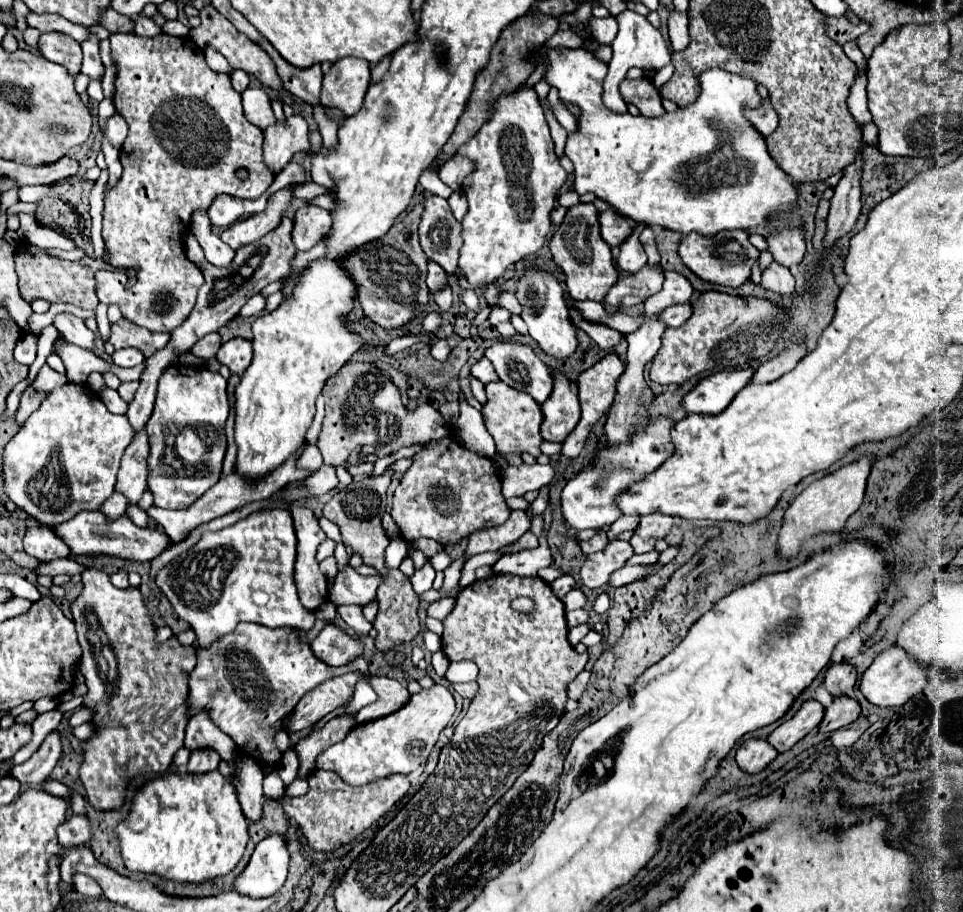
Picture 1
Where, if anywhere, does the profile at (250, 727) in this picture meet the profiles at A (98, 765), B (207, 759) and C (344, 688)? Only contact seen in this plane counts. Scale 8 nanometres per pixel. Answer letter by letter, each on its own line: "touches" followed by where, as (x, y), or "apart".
A: touches (188, 682)
B: apart
C: touches (317, 686)

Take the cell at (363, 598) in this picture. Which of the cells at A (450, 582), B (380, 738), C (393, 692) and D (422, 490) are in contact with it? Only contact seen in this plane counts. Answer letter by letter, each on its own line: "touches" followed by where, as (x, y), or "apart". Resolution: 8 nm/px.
A: apart
B: apart
C: apart
D: apart

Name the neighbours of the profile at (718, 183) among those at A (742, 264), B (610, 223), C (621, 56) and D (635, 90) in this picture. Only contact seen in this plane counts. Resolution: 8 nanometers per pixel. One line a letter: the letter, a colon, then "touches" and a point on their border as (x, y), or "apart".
A: touches (717, 233)
B: touches (623, 216)
C: touches (602, 94)
D: touches (651, 116)

